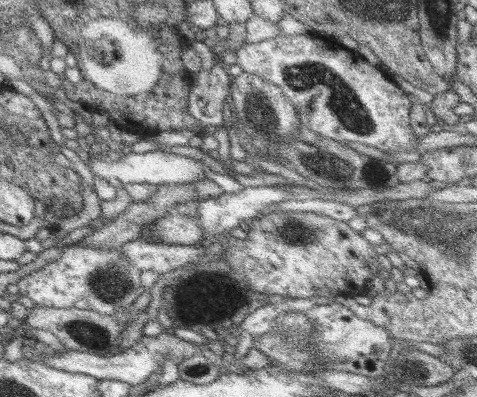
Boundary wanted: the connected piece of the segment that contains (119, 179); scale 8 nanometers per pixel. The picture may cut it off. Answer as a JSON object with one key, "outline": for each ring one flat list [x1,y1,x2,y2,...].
{"outline":[[129,150,122,151,120,160,110,160,108,156,97,155,96,158,91,157,90,169,95,177,104,178,116,190,120,190,128,183,145,183,150,185,188,185,196,183,206,177,204,169,209,167,202,160,195,160,186,156,183,151,181,154,173,154,160,150,146,153,135,153]]}

